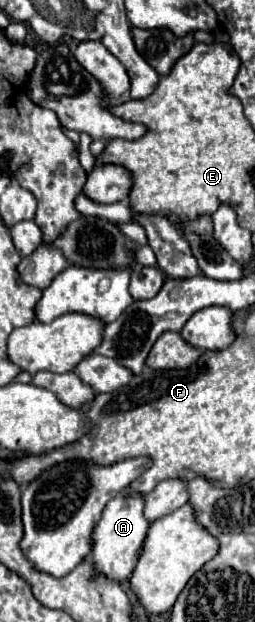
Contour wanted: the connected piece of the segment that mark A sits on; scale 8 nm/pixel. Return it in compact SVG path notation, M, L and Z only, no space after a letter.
M121 492L117 494L105 508L99 524L93 530L93 552L91 552L91 560L97 566L97 570L101 574L105 574L107 578L121 582L125 578L131 576L131 572L137 566L137 558L143 550L143 542L145 542L145 534L149 530L149 520L143 514L145 508L145 496L143 494L129 494L129 492Z

